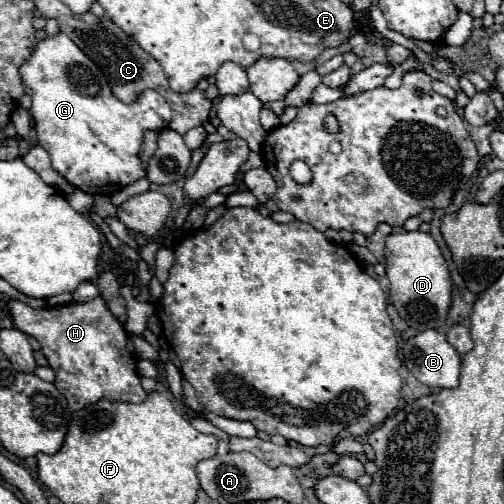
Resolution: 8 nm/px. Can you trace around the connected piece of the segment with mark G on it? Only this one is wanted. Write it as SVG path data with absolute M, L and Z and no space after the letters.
M64 34L48 36L40 40L32 52L32 56L20 66L22 86L26 94L32 98L30 114L34 118L34 128L38 132L38 144L50 154L54 170L64 176L76 188L92 194L92 196L112 196L118 190L90 190L90 188L124 188L130 182L146 176L142 170L138 152L144 142L146 130L162 130L172 120L172 110L164 96L154 90L144 90L134 102L120 102L102 74L102 70Z

